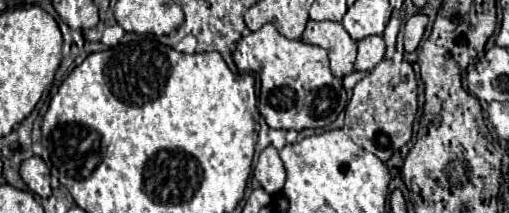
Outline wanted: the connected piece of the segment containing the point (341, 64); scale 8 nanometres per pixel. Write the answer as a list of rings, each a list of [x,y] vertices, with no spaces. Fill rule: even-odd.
[[[309,20],[303,32],[303,42],[321,46],[329,52],[331,72],[337,78],[343,78],[355,70],[355,56],[357,56],[357,42],[345,32],[343,24],[339,22],[315,22]]]

